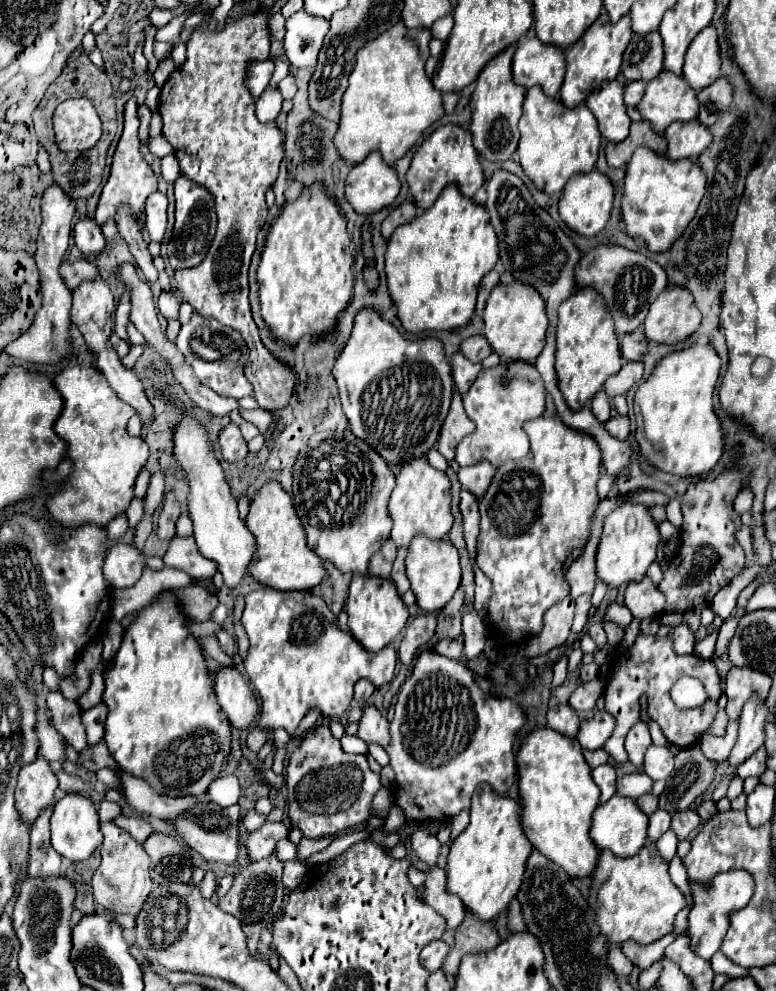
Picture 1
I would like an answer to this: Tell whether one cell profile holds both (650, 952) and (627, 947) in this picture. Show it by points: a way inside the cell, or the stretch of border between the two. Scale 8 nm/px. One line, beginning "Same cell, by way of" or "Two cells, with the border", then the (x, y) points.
Same cell, by way of (638, 949)

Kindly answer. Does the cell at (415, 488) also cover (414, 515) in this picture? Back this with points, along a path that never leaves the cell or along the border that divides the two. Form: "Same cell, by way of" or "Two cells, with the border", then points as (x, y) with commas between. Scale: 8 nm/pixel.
Same cell, by way of (417, 501)

